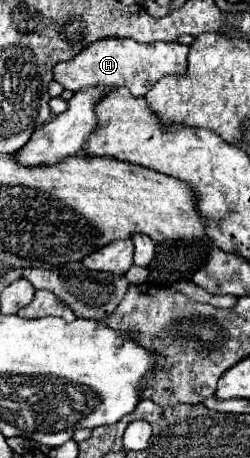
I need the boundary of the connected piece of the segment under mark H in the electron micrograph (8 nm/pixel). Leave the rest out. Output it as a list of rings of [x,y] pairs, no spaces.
[[[111,37],[105,41],[95,41],[93,45],[89,45],[89,49],[83,49],[71,61],[55,65],[55,81],[71,91],[85,91],[89,87],[127,87],[131,95],[141,97],[161,77],[185,75],[187,53],[189,45],[181,43],[137,43],[135,39]]]

